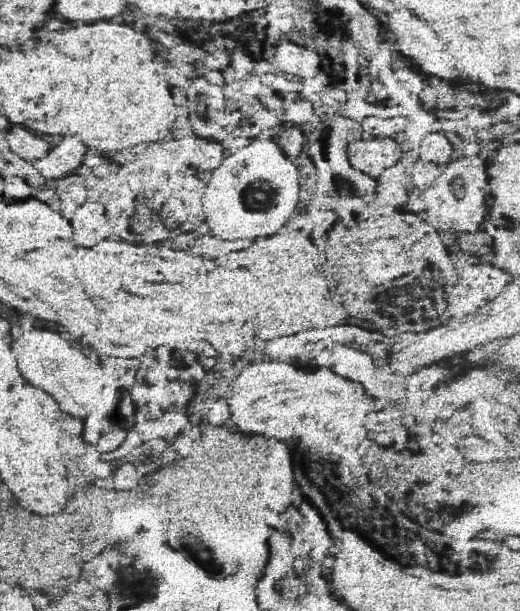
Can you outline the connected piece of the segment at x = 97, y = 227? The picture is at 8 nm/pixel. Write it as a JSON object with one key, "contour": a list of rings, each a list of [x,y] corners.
{"contour":[[[83,202],[73,218],[71,218],[71,226],[73,226],[73,244],[75,246],[83,246],[83,248],[91,248],[97,242],[109,238],[109,230],[105,224],[105,208],[93,202]]]}

